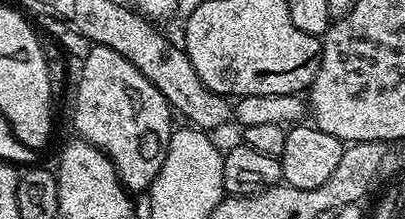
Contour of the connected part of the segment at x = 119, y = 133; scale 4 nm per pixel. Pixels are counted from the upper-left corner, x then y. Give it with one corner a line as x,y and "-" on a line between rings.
93,46
89,54
82,57
80,64
83,65
79,68
79,81
75,84
75,128
79,131
76,133
111,159
115,172
128,193
146,193
161,170
161,162
165,162
173,131
171,105
167,103
161,90
157,90
157,86
153,86
153,82
149,82
149,78
145,78
141,70
137,70
137,66
133,66
133,62
117,54
117,50

